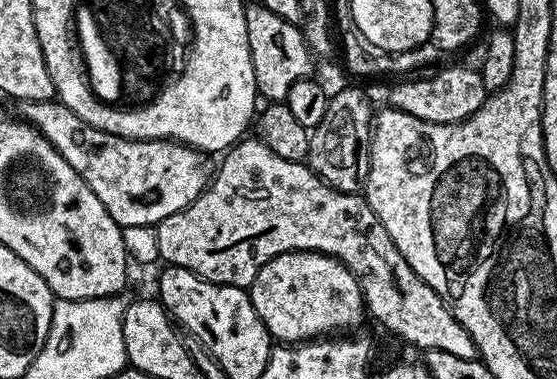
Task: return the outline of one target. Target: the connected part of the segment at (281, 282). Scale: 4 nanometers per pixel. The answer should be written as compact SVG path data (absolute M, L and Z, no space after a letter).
M297 250L294 254L275 256L255 276L248 286L249 299L265 327L269 329L270 339L281 344L300 344L322 336L333 336L338 332L349 332L352 326L366 317L365 297L361 294L361 286L357 277L342 264L338 258L329 254L315 254L312 250Z

